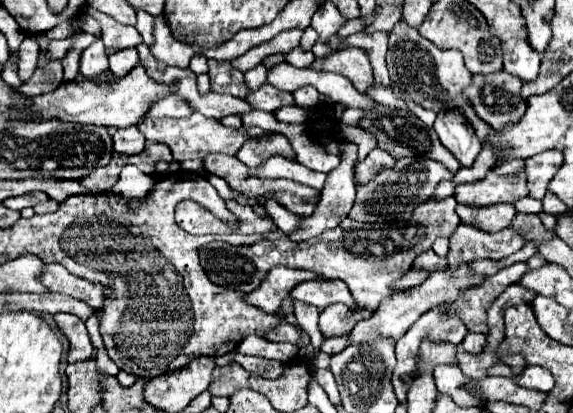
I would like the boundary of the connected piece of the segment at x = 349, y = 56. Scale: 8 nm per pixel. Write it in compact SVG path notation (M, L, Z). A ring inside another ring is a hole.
M348 47L336 55L330 55L326 59L316 59L312 63L312 69L316 71L336 71L350 79L350 83L358 91L366 91L372 85L372 67L368 61L368 55L362 49Z

